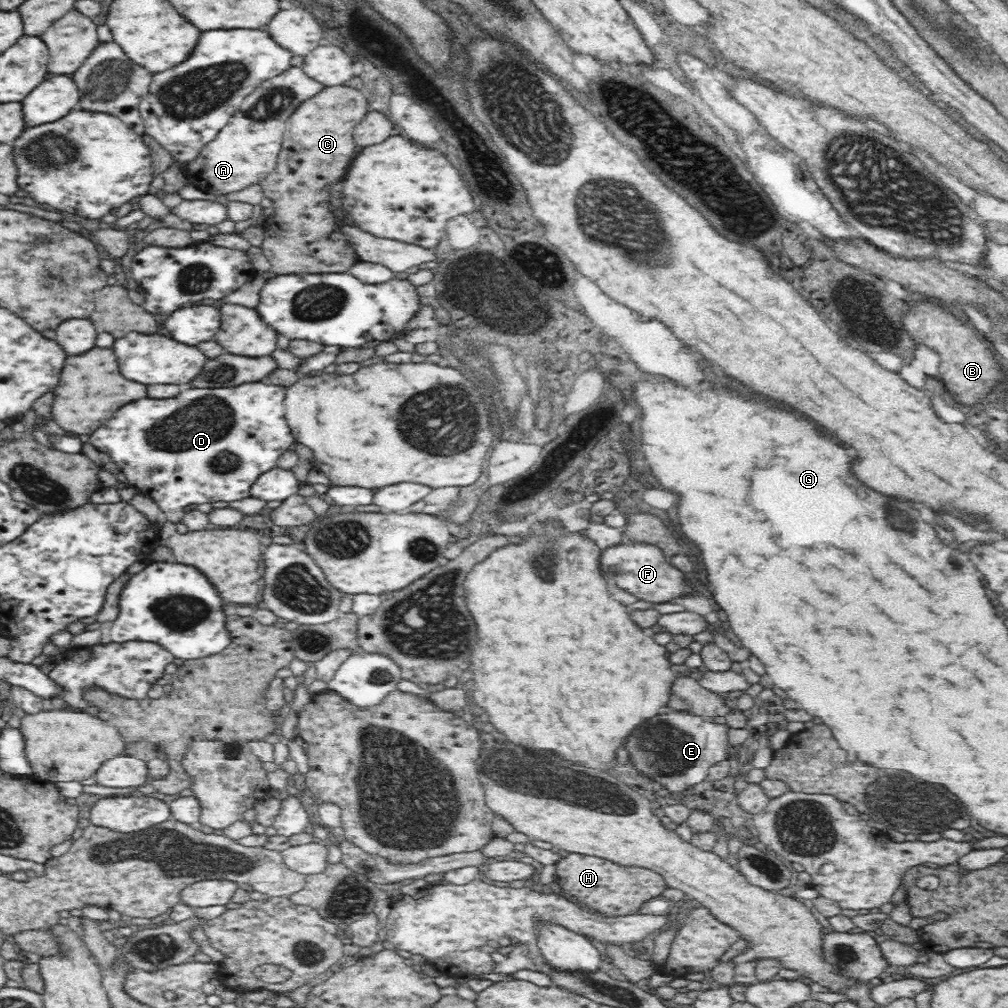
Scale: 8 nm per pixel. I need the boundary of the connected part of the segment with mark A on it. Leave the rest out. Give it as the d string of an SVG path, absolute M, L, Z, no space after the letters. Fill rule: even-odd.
M291 66L268 82L262 82L258 90L253 90L254 94L248 94L250 98L242 101L240 108L216 137L198 150L200 154L183 165L188 182L218 196L259 184L275 169L286 130L284 123L300 102L317 96L322 88L325 86L321 82L310 78L301 67L296 66Z

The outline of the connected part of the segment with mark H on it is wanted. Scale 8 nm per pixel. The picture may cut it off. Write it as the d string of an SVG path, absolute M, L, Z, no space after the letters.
M570 853L558 862L556 880L582 904L598 910L604 916L626 917L634 915L645 902L661 896L667 890L663 876L646 867L618 865L610 859Z

